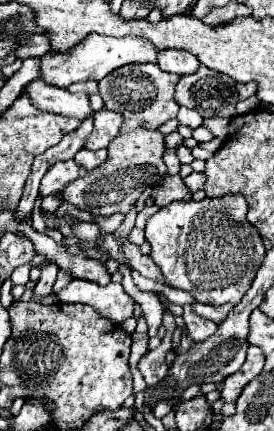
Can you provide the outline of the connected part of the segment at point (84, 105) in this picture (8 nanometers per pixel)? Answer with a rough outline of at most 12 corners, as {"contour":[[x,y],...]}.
{"contour":[[28,84],[24,94],[36,108],[78,120],[92,116],[86,92]]}

